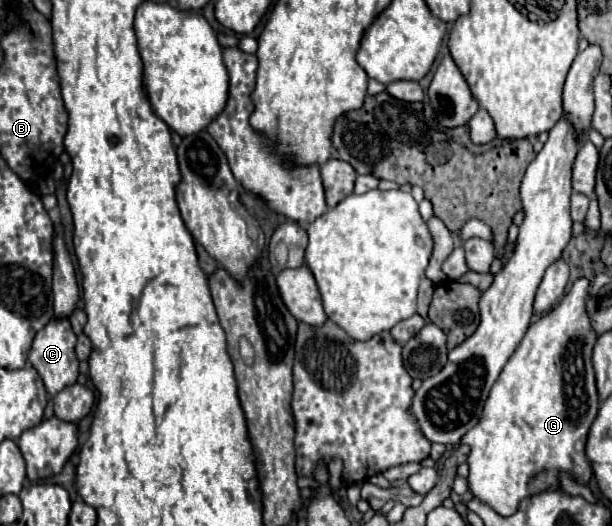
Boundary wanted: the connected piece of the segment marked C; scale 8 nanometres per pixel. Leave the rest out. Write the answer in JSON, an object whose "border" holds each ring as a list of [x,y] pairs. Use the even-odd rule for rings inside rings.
{"border":[[[68,318],[50,320],[46,324],[46,328],[36,334],[36,338],[32,342],[28,360],[36,368],[36,372],[40,374],[40,378],[42,378],[42,382],[46,386],[46,392],[50,396],[58,394],[62,388],[66,388],[70,384],[76,384],[76,378],[78,378],[78,358],[74,354],[74,344],[76,344],[76,334],[72,332]]]}

